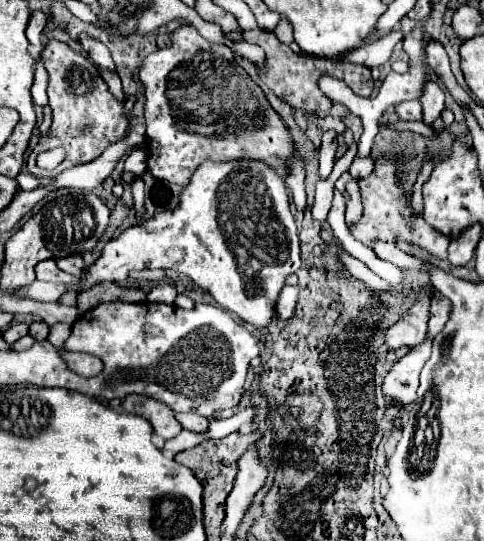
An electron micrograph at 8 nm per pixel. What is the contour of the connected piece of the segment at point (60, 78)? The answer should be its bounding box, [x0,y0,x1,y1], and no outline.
[27,42,131,178]

